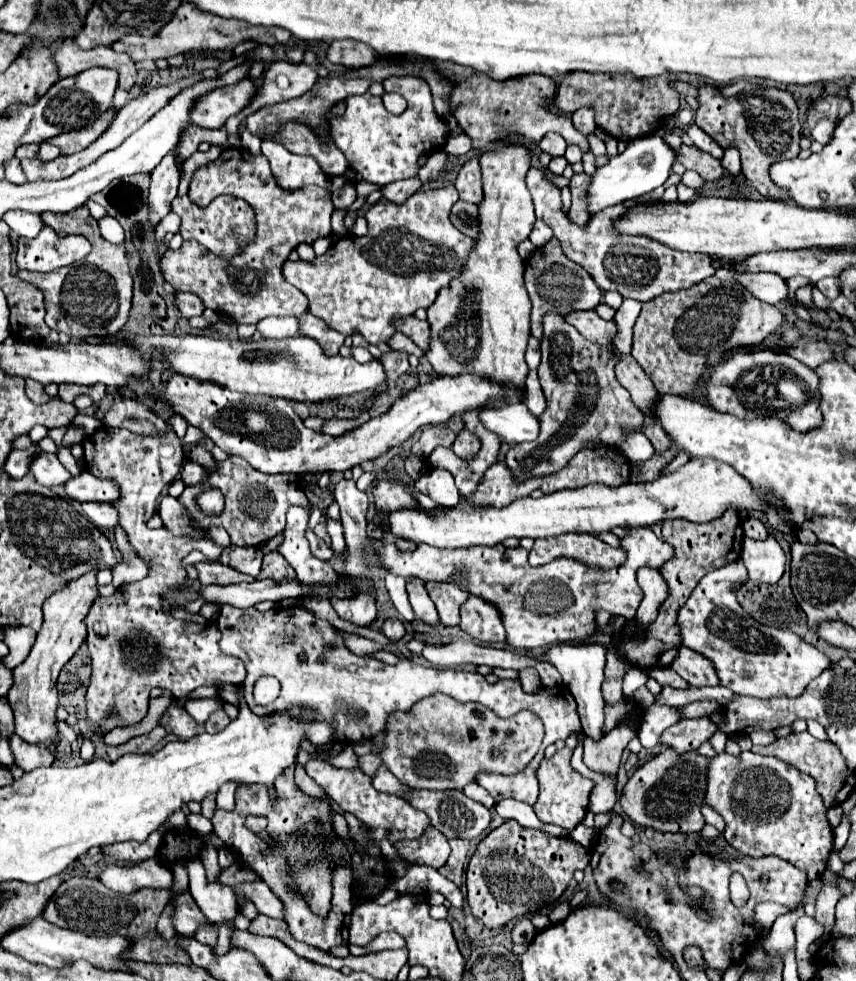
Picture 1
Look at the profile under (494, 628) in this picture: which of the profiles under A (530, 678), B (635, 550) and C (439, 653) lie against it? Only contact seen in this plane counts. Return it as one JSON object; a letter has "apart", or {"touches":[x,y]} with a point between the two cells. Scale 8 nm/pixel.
{"A":"apart","B":{"touches":[497,610]},"C":{"touches":[480,642]}}

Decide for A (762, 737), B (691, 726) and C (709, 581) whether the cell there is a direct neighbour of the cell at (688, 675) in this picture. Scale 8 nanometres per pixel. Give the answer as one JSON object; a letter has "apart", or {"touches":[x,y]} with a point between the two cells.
{"A":"apart","B":"apart","C":{"touches":[705,658]}}

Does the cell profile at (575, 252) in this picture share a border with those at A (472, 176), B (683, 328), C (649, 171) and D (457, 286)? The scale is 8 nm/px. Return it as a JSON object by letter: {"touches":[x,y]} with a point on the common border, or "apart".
{"A":"apart","B":{"touches":[678,289]},"C":{"touches":[606,208]},"D":{"touches":[530,192]}}

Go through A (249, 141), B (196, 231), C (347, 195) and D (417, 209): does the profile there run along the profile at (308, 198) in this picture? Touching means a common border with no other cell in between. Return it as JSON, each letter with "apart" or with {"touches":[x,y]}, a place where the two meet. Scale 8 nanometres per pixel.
{"A":{"touches":[249,151]},"B":{"touches":[210,203]},"C":{"touches":[332,201]},"D":{"touches":[294,286]}}

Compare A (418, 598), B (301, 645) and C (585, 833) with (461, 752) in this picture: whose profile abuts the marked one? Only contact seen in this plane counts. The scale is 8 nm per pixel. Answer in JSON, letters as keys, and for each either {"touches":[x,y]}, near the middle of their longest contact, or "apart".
{"A":"apart","B":{"touches":[495,714]},"C":"apart"}

